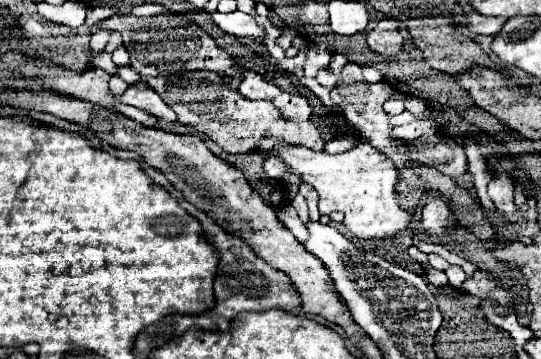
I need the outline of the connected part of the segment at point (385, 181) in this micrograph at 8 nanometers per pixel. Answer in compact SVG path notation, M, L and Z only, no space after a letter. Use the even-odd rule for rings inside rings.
M263 138L259 142L259 152L263 158L275 156L283 160L287 172L297 174L301 182L311 184L319 194L319 212L331 214L333 210L341 210L345 214L343 226L359 238L391 238L413 222L413 216L401 210L397 202L397 168L393 160L371 144L359 144L345 154L329 154L325 150L313 152L275 138Z

